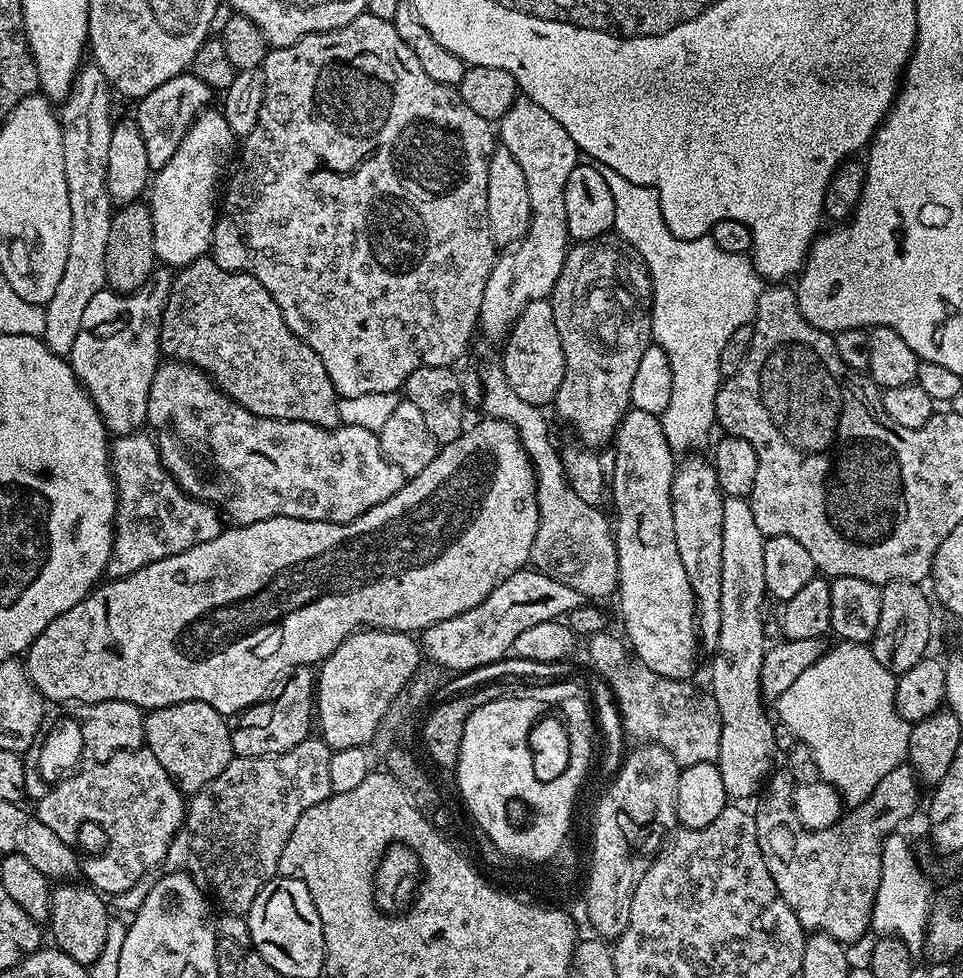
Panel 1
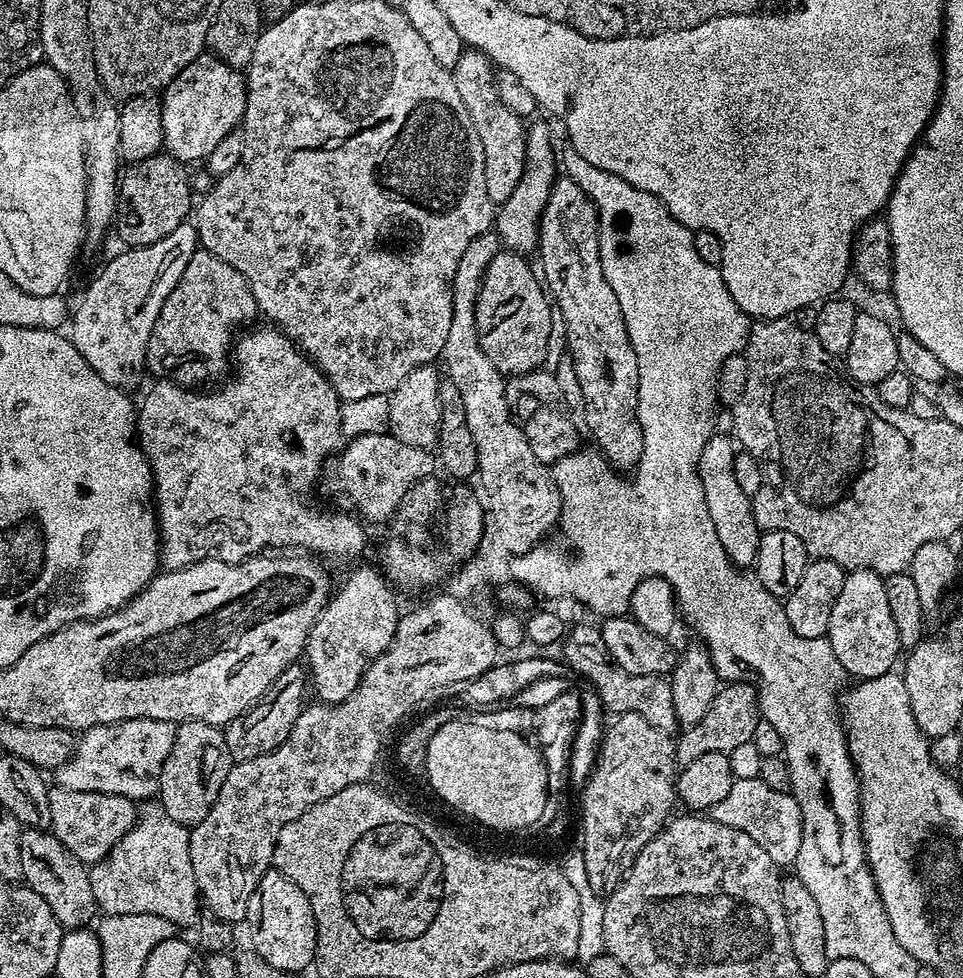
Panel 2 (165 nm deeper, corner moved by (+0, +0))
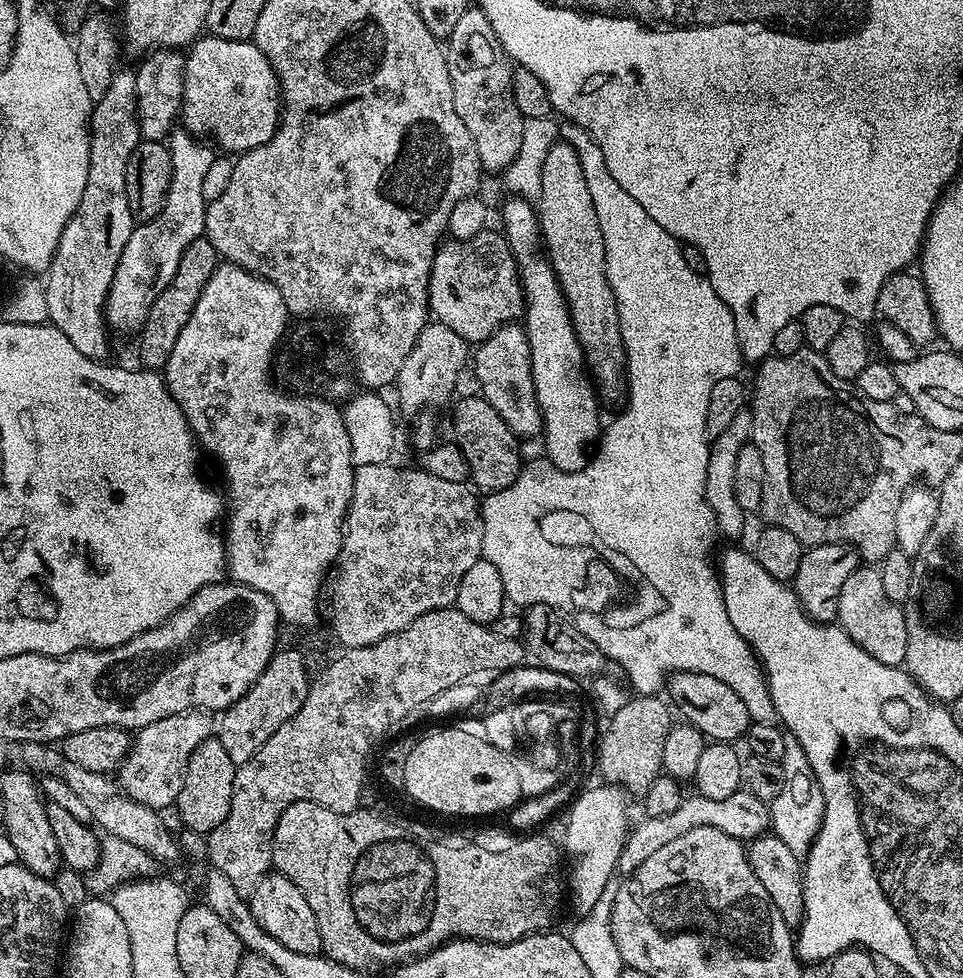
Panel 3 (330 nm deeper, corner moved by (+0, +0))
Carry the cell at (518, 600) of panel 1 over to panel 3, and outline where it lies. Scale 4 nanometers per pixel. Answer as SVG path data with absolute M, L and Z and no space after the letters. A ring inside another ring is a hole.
M674 672L667 677L667 699L684 715L683 719L696 728L712 742L736 742L736 739L747 733L749 724L753 723L751 714L746 710L746 702L718 678L701 672Z

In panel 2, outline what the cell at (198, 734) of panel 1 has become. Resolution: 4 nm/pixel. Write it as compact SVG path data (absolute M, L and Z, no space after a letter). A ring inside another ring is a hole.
M186 720L177 727L174 746L162 766L158 801L165 808L166 814L180 824L191 826L202 822L210 814L210 806L226 782L226 774L231 770L234 761L226 746L223 731L215 724L201 720Z

